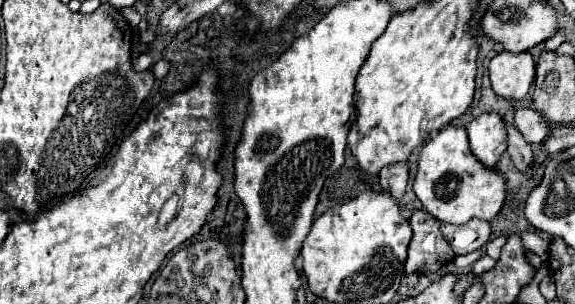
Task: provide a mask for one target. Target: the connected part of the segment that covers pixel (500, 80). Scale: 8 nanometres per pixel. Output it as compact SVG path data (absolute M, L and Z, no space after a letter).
M502 51L490 61L490 81L496 95L524 99L536 77L536 67L528 51Z

